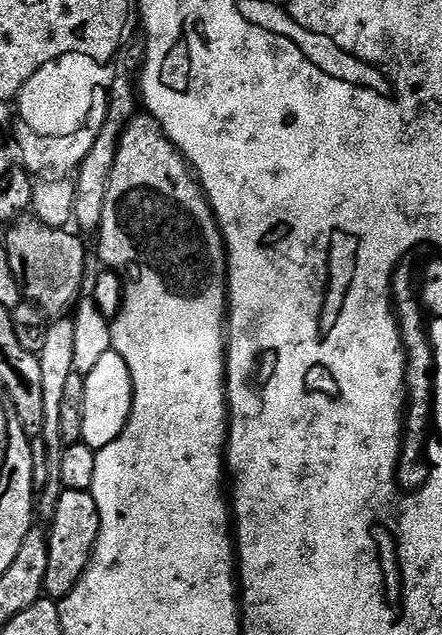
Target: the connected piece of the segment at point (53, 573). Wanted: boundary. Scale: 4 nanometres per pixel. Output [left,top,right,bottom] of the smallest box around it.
[44,490,100,600]

